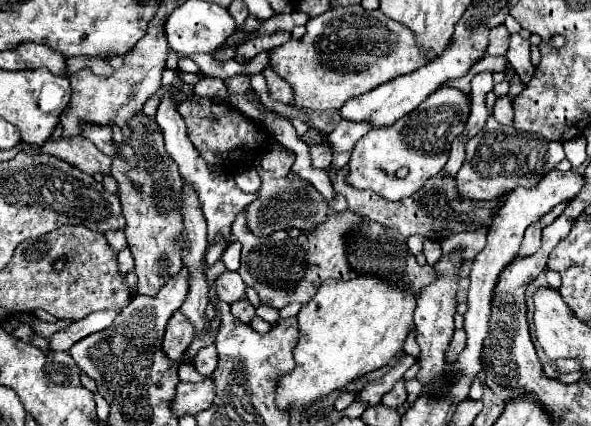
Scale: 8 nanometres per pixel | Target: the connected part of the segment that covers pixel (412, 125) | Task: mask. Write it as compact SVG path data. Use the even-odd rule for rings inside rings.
M455 88L435 90L417 110L399 118L393 126L373 130L359 140L351 152L347 184L357 190L373 190L385 200L403 200L417 192L423 182L435 176L447 162L451 142L465 128L469 116L469 96ZM405 166L409 174L397 178L395 172Z

